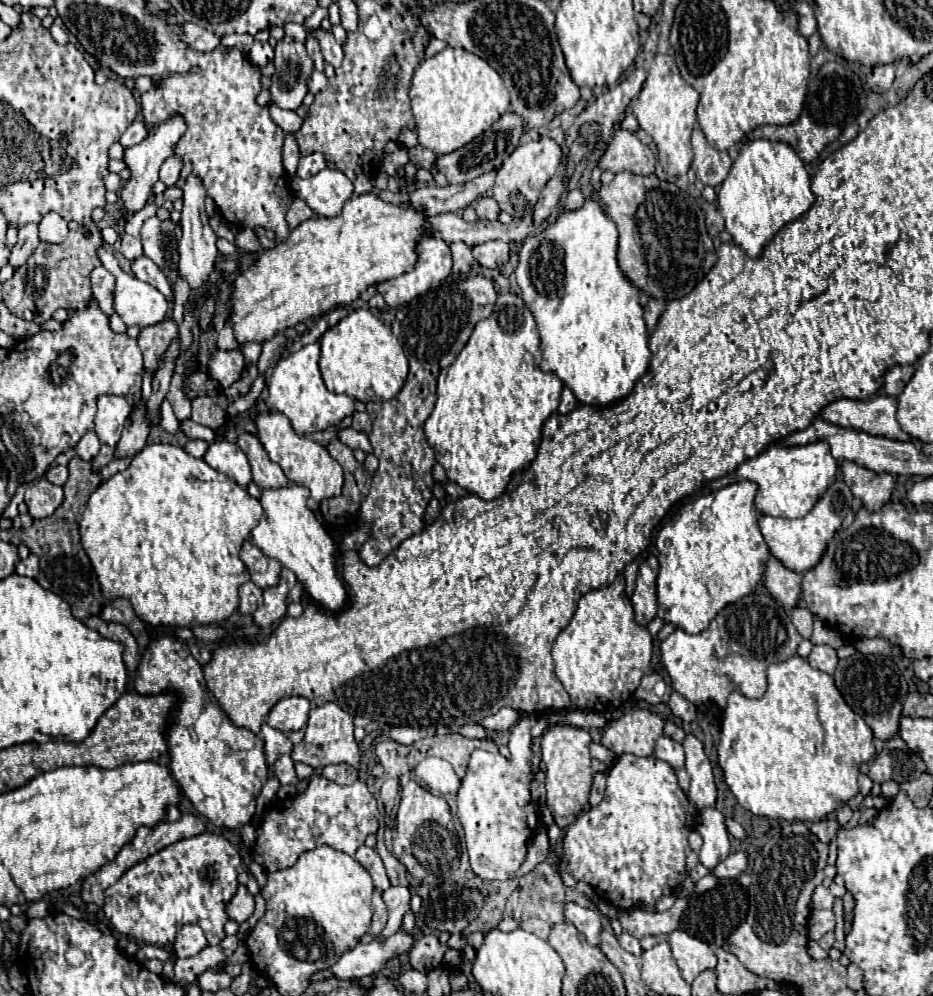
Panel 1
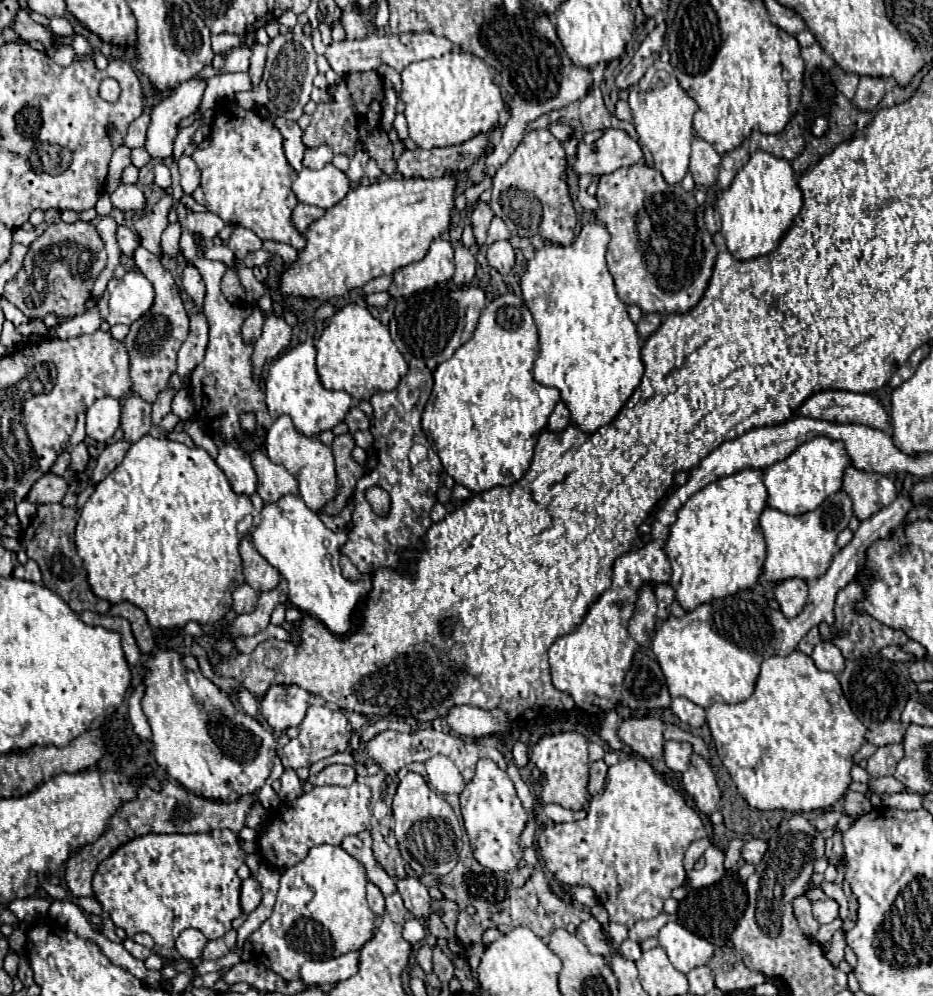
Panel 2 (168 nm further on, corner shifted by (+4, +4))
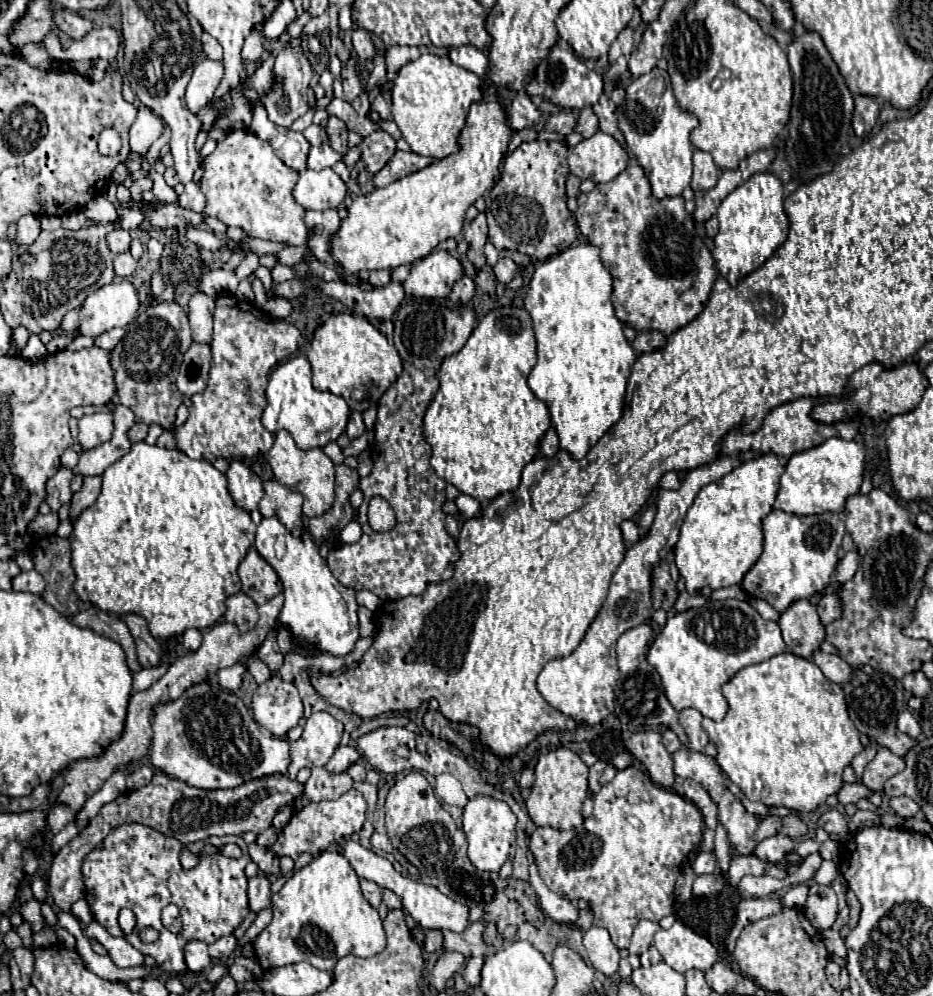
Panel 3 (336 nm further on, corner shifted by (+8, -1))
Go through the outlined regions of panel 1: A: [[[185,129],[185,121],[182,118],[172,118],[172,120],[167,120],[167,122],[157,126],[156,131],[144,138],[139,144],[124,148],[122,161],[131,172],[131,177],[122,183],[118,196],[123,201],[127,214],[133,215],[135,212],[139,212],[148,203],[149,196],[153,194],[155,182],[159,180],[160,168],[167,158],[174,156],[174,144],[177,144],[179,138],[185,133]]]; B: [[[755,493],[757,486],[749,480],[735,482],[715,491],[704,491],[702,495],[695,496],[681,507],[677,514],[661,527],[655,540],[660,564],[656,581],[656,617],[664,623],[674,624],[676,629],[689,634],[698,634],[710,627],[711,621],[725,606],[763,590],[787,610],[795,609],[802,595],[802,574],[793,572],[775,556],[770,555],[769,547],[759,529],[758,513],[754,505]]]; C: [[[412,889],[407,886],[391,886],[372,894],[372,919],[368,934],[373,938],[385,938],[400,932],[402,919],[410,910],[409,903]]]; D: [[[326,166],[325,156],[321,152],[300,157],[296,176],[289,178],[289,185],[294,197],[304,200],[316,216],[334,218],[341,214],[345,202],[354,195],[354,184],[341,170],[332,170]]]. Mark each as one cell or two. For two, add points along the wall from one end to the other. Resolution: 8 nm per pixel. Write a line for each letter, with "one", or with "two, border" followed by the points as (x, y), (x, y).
A: one
B: two, border (770, 555), (764, 564), (764, 589)
C: two, border (382, 892), (381, 897), (387, 910), (387, 918), (380, 937)
D: two, border (325, 167), (308, 177), (296, 176)

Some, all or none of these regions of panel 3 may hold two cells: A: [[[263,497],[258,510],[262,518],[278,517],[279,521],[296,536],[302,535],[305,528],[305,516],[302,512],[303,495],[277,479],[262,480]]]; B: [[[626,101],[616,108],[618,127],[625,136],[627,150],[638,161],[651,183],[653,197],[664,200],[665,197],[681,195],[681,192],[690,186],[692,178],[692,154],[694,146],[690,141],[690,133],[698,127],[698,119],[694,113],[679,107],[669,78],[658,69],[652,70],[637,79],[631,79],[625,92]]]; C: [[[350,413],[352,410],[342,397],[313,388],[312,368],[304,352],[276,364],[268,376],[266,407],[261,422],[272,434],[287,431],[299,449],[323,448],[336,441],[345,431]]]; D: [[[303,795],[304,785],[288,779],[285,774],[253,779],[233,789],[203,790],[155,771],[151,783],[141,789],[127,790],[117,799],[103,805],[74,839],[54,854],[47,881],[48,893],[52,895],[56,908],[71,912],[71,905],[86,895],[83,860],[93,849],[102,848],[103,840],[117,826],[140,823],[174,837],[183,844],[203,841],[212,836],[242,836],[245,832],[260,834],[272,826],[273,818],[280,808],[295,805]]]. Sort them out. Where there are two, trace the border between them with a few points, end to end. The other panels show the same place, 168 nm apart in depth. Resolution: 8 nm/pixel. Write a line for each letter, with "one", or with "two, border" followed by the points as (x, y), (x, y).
A: one
B: one
C: one
D: one

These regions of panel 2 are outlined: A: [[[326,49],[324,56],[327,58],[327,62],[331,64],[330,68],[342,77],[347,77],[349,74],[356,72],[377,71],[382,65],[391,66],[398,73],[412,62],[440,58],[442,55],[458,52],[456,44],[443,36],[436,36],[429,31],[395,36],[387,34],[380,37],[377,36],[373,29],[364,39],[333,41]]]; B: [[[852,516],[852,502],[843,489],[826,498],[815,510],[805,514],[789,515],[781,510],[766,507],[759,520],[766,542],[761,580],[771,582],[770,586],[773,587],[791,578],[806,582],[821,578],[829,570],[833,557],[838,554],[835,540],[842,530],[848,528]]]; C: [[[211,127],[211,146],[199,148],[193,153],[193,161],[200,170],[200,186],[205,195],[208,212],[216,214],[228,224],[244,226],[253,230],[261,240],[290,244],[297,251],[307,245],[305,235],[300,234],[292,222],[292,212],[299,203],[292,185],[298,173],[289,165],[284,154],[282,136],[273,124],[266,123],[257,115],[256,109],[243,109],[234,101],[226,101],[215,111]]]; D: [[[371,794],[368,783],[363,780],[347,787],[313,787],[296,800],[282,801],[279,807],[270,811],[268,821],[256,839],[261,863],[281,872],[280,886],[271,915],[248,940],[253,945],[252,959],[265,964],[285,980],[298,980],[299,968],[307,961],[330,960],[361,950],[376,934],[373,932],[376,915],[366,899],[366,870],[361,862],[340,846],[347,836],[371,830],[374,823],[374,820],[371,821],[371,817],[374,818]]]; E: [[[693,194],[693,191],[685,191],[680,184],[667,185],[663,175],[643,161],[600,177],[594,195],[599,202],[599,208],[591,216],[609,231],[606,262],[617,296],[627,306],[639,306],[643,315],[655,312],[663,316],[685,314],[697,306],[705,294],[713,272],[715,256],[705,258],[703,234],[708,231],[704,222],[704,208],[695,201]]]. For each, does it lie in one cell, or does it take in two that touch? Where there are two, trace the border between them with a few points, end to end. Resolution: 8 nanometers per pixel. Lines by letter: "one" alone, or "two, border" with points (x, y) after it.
A: one
B: one
C: one
D: two, border (339, 845), (328, 843), (315, 845), (301, 861), (281, 872)
E: one

